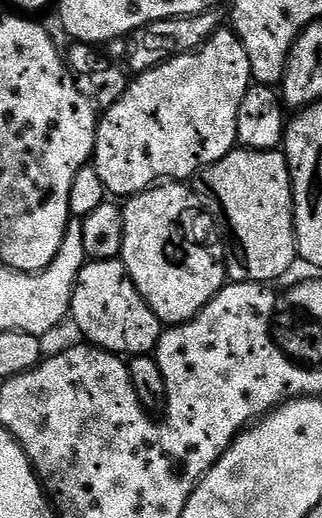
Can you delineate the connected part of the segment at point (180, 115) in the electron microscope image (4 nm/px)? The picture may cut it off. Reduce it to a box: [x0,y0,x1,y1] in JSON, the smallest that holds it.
[94,30,252,198]

